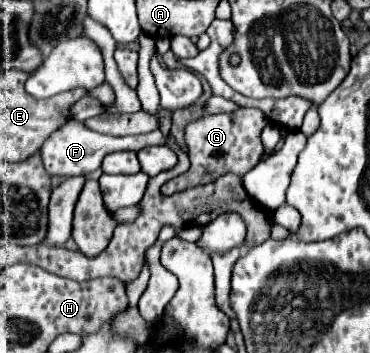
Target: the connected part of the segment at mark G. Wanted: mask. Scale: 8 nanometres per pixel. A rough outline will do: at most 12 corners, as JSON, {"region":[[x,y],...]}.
{"region":[[258,108],[208,114],[186,126],[190,170],[164,196],[232,172],[266,154]]}

